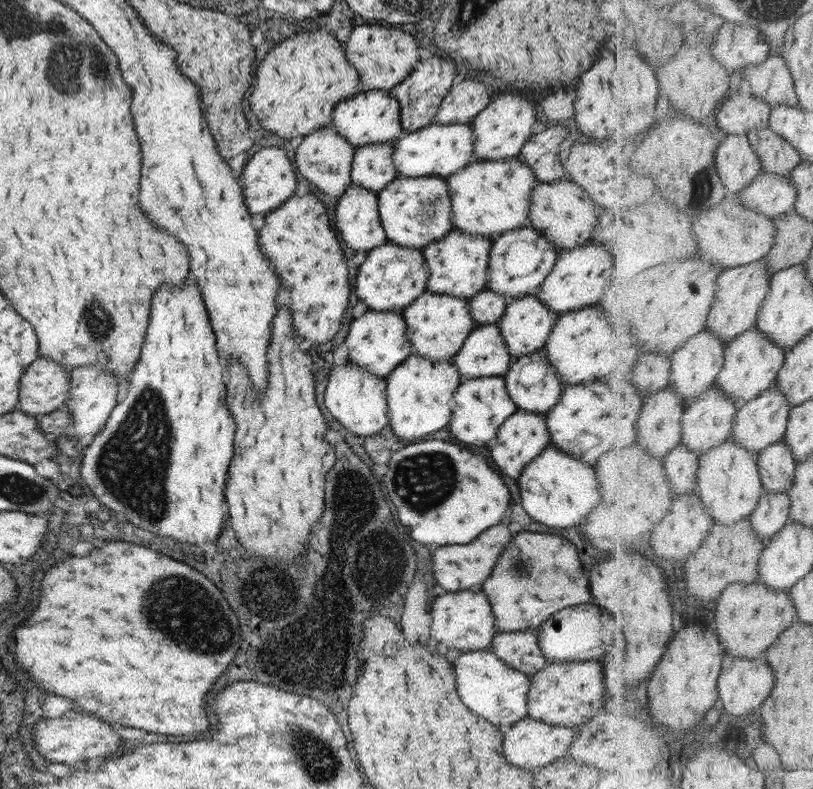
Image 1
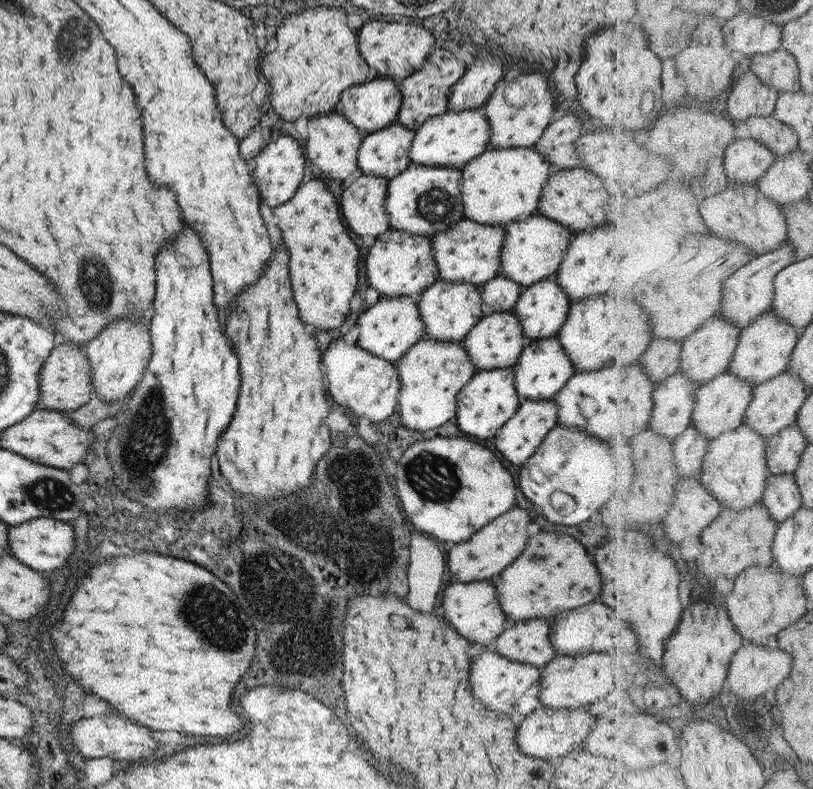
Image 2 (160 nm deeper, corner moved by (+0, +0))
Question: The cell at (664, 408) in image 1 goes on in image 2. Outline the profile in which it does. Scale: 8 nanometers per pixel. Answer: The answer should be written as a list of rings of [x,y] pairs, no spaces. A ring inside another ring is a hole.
[[[683,371],[675,373],[656,385],[655,407],[649,428],[675,440],[692,422],[701,384],[691,380]]]

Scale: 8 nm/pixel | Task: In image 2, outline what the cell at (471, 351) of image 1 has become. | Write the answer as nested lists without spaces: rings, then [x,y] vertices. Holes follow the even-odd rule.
[[[510,311],[482,316],[461,340],[461,346],[467,354],[467,358],[470,359],[477,371],[513,367],[527,343],[522,326]]]

